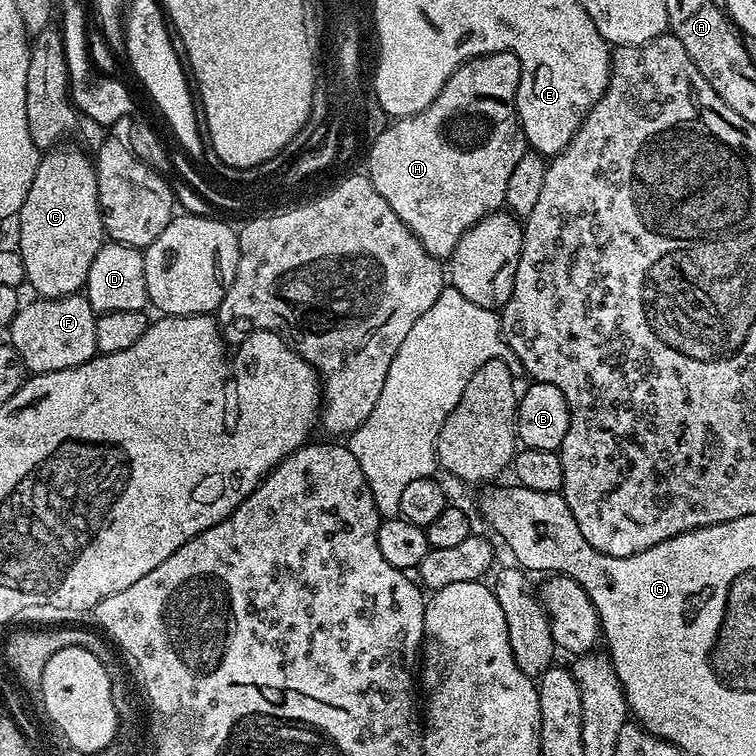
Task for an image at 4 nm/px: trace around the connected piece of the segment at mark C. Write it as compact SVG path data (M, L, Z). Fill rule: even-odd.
M57 146L41 155L38 170L34 170L34 182L26 190L26 202L22 202L18 213L20 220L20 244L18 251L24 267L27 287L32 287L37 297L53 300L63 296L75 296L87 285L90 265L98 250L106 243L106 233L100 203L98 202L98 178L91 155L76 148Z

